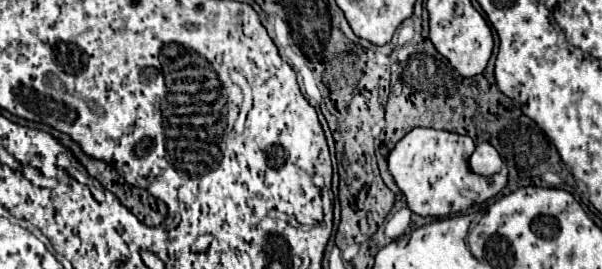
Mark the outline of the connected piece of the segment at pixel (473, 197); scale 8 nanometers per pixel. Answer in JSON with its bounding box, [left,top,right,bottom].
[387,127,507,217]

